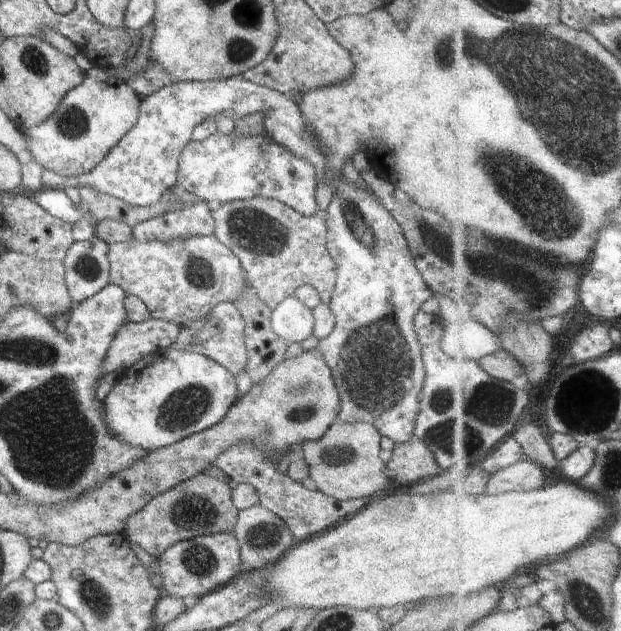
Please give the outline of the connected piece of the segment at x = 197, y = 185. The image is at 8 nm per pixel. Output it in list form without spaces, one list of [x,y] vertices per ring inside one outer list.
[[[218,132],[204,140],[190,141],[180,153],[175,186],[196,195],[209,205],[265,196],[278,199],[304,216],[316,214],[315,170],[295,157],[268,134],[234,141]]]

